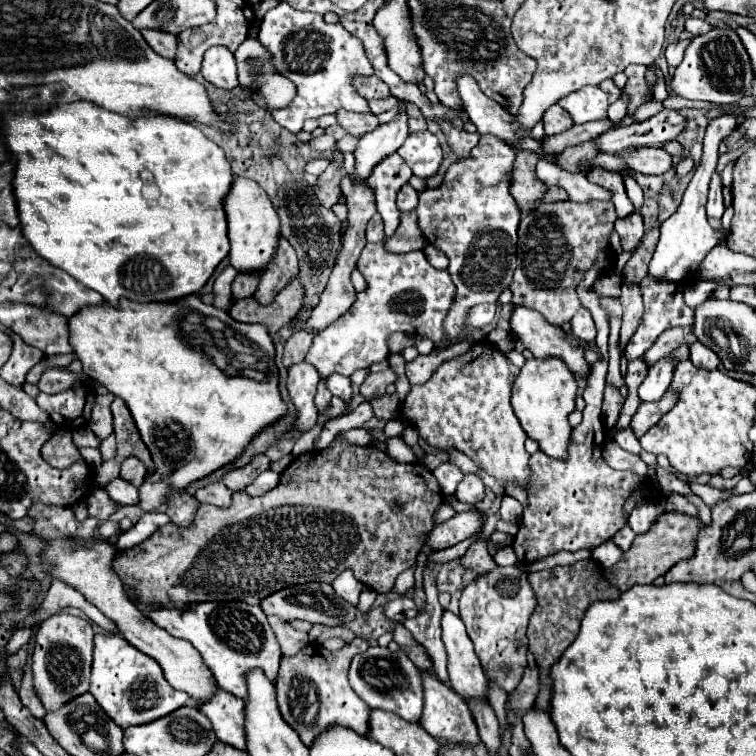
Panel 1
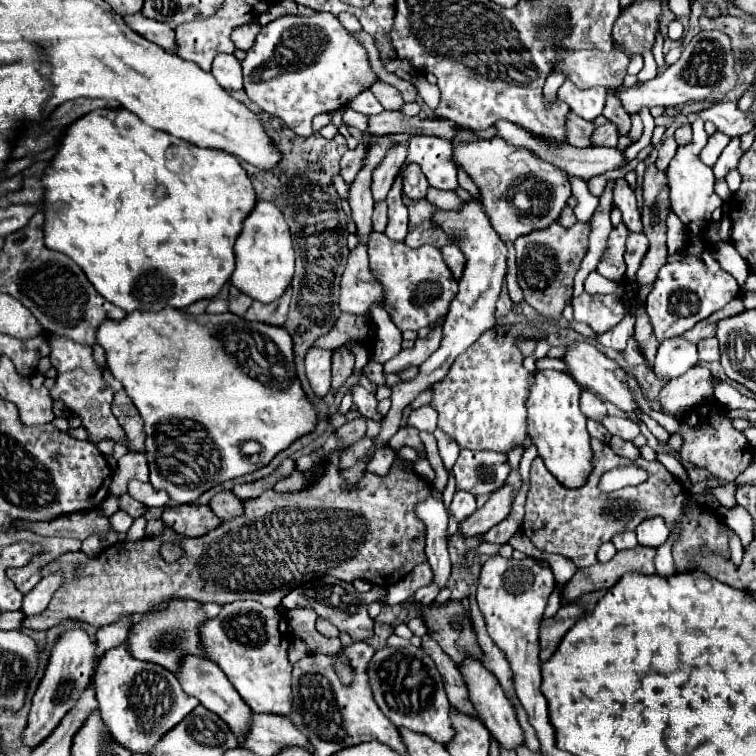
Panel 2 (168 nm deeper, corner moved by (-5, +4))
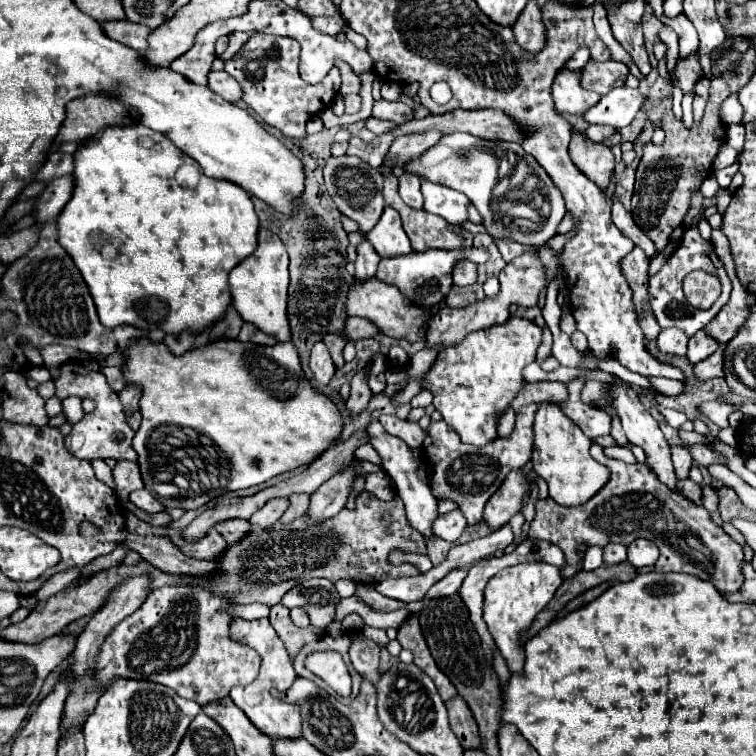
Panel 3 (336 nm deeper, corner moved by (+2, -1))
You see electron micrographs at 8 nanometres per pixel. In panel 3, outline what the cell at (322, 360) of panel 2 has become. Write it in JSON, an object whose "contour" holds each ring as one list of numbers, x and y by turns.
{"contour":[[323,341,315,343,315,347,311,351,309,367,311,367,313,377,315,377,315,381,317,381,319,387,325,387,331,381,331,377,335,375,337,369,335,369,335,365,331,361,331,355,329,355,329,351,327,351,327,347,325,347]]}

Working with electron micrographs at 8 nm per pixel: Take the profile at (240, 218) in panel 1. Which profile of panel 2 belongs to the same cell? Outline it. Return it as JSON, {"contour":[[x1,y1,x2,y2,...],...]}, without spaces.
{"contour":[[256,202,250,218,244,222,242,236,236,240,236,270,232,274,232,286,236,286,242,294,258,300,262,304,270,304,278,300,290,286,294,276,294,248,288,226,284,222,282,212,272,202]]}

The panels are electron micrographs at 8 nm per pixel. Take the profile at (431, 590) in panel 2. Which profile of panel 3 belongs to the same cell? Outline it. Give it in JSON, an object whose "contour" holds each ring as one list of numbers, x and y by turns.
{"contour":[[459,569,459,571,451,571,451,575,447,575,447,577,443,577,439,583,435,583,429,591,427,591,427,595,425,595,425,599,437,599,437,597,449,597,449,595,453,595,453,593,457,593,457,589,461,587,461,583,463,583,463,579,465,579,465,575,467,575,467,571,465,569]]}

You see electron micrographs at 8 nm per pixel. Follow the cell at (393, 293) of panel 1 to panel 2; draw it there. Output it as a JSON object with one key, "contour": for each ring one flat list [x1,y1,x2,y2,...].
{"contour":[[372,232,368,256,372,274,382,282,386,290,386,310,402,332,436,324,438,318,446,314,450,302,454,300,454,294,458,292,458,286,438,248,422,246,414,250,404,242,394,242,384,234]]}

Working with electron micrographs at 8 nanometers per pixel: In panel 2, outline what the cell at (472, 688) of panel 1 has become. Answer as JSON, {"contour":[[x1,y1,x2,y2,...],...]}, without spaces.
{"contour":[[466,658,464,664,460,666,460,672,466,680,466,686,468,686,468,692,470,692,470,700,478,712,478,718,484,720,486,728,490,730,490,734,500,742,500,746,504,750,516,750,518,746,524,744,524,734,522,734,522,728,518,724,518,716,516,716,516,710,514,706,508,702,508,698,504,696,498,680,482,666,480,660,474,660,474,658]]}

